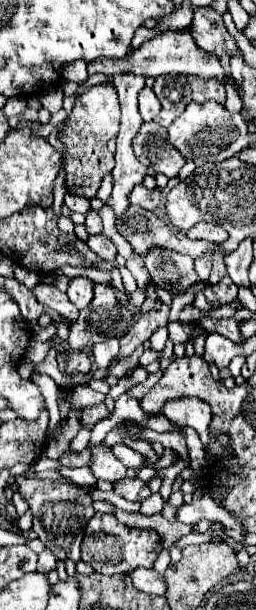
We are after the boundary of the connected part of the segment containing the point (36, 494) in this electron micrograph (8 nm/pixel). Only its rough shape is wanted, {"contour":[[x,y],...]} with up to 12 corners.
{"contour":[[19,478],[33,532],[59,560],[81,560],[91,486]]}

